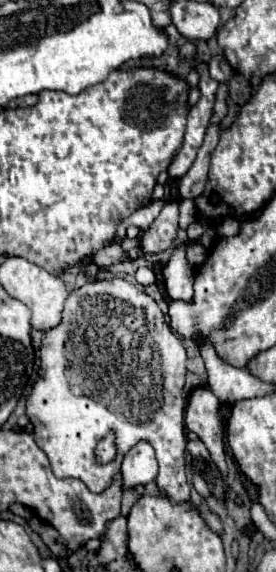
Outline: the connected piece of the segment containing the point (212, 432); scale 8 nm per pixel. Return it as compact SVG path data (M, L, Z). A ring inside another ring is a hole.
M198 387L190 393L186 407L186 427L204 441L220 473L226 477L228 465L224 459L220 401L208 387Z

